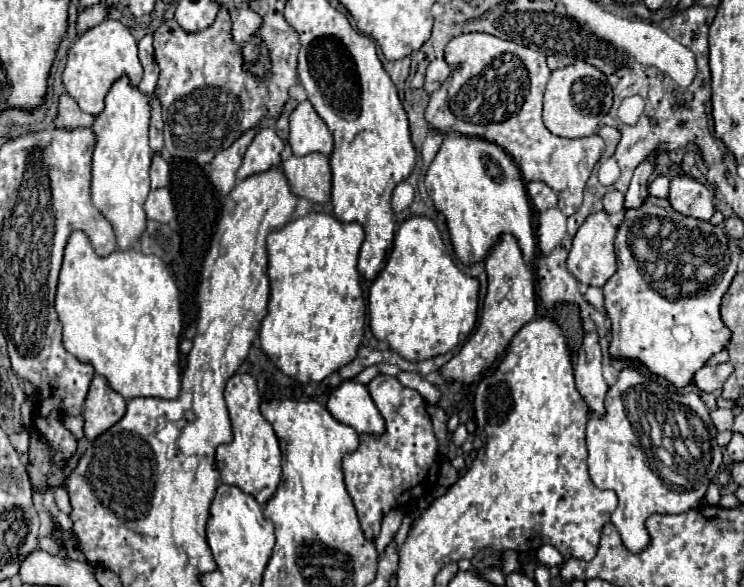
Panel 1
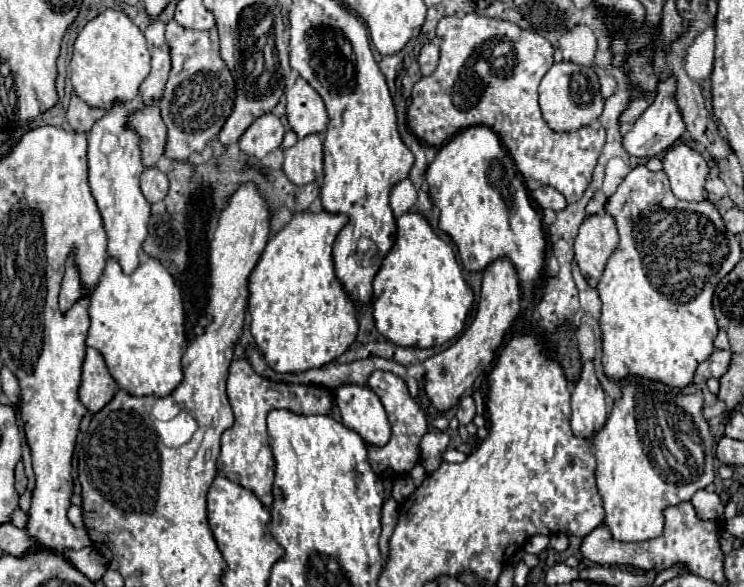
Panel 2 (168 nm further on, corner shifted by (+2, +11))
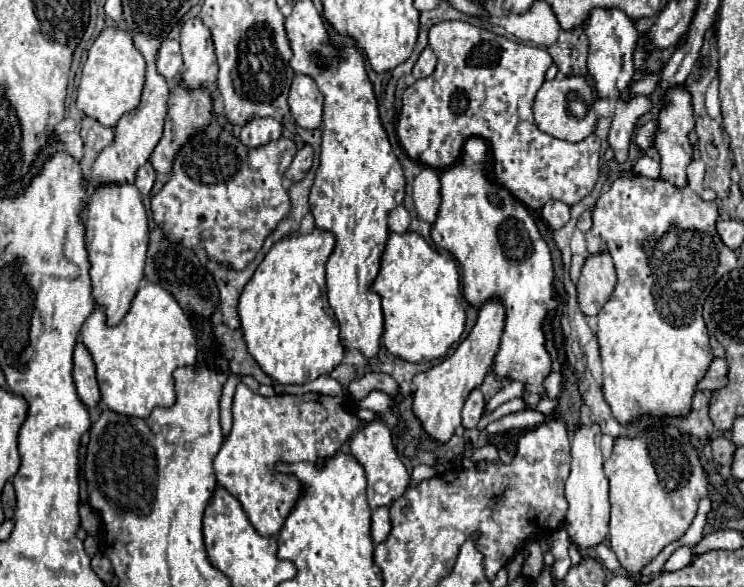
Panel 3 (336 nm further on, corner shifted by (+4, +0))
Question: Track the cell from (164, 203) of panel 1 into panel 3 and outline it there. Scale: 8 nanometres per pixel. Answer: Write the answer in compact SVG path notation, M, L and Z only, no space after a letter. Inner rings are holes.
M148 162L148 164L144 164L138 172L136 172L136 188L140 190L140 194L150 194L150 190L152 190L152 186L154 186L154 182L156 182L156 172L154 172L154 168L152 168L152 164Z

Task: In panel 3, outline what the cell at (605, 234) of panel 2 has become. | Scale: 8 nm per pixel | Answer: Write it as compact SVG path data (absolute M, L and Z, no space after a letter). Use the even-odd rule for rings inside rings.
M608 252L588 254L578 280L578 300L584 314L594 316L616 286L616 270Z

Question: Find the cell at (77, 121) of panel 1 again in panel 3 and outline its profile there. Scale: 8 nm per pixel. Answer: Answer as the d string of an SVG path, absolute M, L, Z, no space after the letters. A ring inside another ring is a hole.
M88 116L82 118L82 130L80 130L80 134L82 134L84 146L86 148L96 148L96 152L104 150L114 140L112 128L106 128L98 120L88 118Z

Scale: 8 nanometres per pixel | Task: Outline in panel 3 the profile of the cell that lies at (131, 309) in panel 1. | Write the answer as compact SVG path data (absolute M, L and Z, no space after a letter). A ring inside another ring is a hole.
M142 282L128 314L118 326L108 326L104 308L96 306L86 318L80 338L96 364L102 404L124 416L146 418L156 406L172 406L176 400L172 372L178 366L190 366L197 361L190 320L176 298L152 282Z

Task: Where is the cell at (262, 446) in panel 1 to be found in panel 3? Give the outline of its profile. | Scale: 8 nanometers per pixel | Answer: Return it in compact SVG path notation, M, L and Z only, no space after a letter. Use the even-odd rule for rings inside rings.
M244 382L236 386L230 436L222 444L214 460L218 482L240 500L248 520L262 536L276 536L286 514L294 508L302 488L292 486L290 476L276 474L276 462L314 462L322 464L340 450L340 446L358 430L360 420L352 414L344 400L308 392L306 396L290 394L290 404L280 404L280 398L254 394Z

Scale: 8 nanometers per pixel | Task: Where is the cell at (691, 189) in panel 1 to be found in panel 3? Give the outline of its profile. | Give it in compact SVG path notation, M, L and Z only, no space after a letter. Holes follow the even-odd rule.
M684 86L670 90L664 98L664 108L660 110L660 128L656 136L656 150L662 156L662 178L668 180L676 188L684 188L688 184L688 174L686 168L694 160L692 146L688 142L688 134L694 128L694 114L692 114L692 104L690 104L690 94L684 90Z

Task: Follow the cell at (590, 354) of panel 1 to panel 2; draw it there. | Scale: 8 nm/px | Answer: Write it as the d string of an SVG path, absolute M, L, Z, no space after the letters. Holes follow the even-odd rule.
M586 361L580 381L572 389L572 431L576 437L590 441L606 419L606 393L596 379L592 361Z

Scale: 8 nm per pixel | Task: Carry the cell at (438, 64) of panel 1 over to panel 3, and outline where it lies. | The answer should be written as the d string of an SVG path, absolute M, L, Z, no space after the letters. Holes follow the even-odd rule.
M426 48L426 50L420 54L418 62L414 64L412 76L414 76L416 80L418 80L418 78L426 78L426 76L430 76L430 74L434 72L434 68L436 68L436 56L434 56L432 48Z

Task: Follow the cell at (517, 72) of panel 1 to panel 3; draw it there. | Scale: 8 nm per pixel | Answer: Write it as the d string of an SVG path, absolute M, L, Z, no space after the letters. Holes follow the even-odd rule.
M460 20L440 22L432 26L428 44L438 58L436 70L432 76L420 78L404 90L402 112L396 126L398 140L414 162L442 170L460 158L462 146L470 136L480 136L490 144L494 178L528 208L540 210L550 200L560 200L568 206L574 206L592 192L600 174L600 138L596 134L590 134L576 144L556 140L540 132L532 116L534 96L546 80L548 68L552 66L552 56L548 50L512 42L490 30Z

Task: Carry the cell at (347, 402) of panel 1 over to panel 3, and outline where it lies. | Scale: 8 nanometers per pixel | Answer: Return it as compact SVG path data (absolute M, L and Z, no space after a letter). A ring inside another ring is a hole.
M372 420L368 424L364 424L362 428L358 428L352 438L350 438L350 450L352 450L352 456L364 466L366 470L366 478L368 478L368 504L370 508L378 508L378 506L390 506L394 500L398 500L406 486L408 486L408 480L410 480L410 474L408 470L404 468L402 460L398 458L396 454L396 448L392 444L392 438L390 438L390 430L386 428L386 424L382 420ZM376 482L386 482L388 484L388 492L386 494L378 494L374 490L374 484Z

